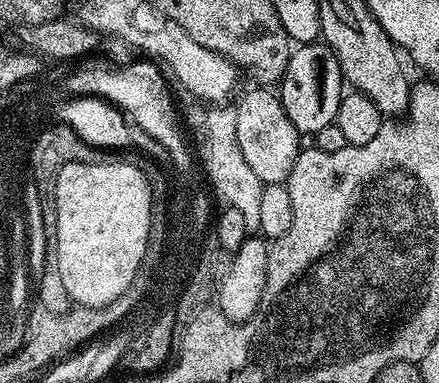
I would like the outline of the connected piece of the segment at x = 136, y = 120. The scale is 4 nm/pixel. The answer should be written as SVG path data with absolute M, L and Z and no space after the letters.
M147 63L151 64L127 64L124 68L115 66L110 73L91 73L91 71L75 73L69 80L71 89L67 94L72 97L99 97L108 102L118 108L140 133L143 131L149 139L156 140L160 144L160 149L167 151L180 144L179 140L184 133L179 128L178 118L175 117L175 104L171 101L170 90L167 89L168 77L164 69L158 63Z

